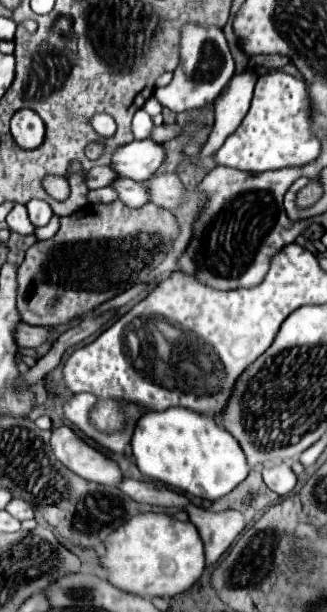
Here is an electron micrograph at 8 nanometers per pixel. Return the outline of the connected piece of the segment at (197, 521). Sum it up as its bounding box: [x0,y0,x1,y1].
[184,505,248,563]

